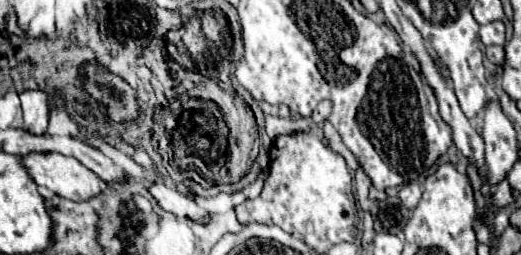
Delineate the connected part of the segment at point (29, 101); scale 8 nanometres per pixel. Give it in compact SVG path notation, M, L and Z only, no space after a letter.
M23 90L21 106L25 116L25 130L33 134L43 134L47 130L49 120L49 94L43 90Z

